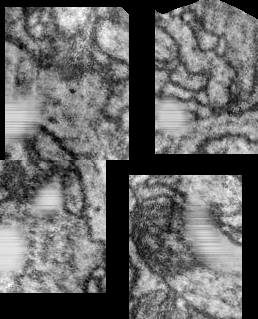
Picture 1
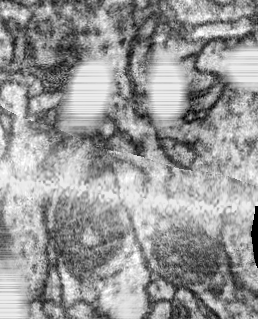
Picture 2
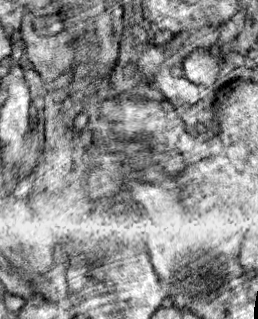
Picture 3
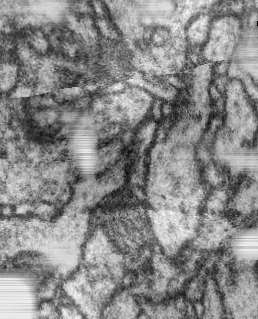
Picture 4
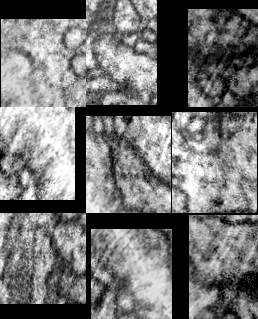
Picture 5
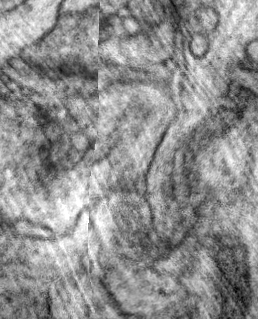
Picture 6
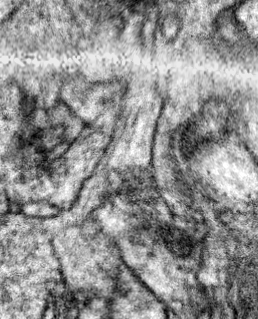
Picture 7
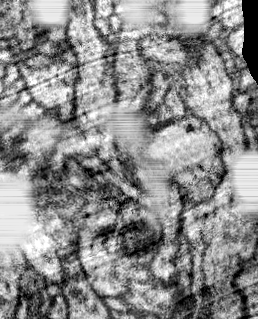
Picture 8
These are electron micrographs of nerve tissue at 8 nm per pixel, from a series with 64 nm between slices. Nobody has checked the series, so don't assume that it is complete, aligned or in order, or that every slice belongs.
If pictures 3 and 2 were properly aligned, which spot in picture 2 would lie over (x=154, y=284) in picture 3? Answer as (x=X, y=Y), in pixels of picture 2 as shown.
(x=141, y=263)

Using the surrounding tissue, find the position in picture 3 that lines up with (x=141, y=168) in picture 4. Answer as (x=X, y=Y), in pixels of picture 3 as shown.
(x=104, y=176)

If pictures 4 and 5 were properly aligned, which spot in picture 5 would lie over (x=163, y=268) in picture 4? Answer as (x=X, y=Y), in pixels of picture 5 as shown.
(x=80, y=251)

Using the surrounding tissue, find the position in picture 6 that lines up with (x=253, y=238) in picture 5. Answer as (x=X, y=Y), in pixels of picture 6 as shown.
(x=29, y=253)

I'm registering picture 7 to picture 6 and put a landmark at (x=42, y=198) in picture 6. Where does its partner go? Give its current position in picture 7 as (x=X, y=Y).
(x=46, y=181)

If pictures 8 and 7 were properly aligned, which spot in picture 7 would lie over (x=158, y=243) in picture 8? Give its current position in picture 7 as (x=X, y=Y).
(x=200, y=252)

